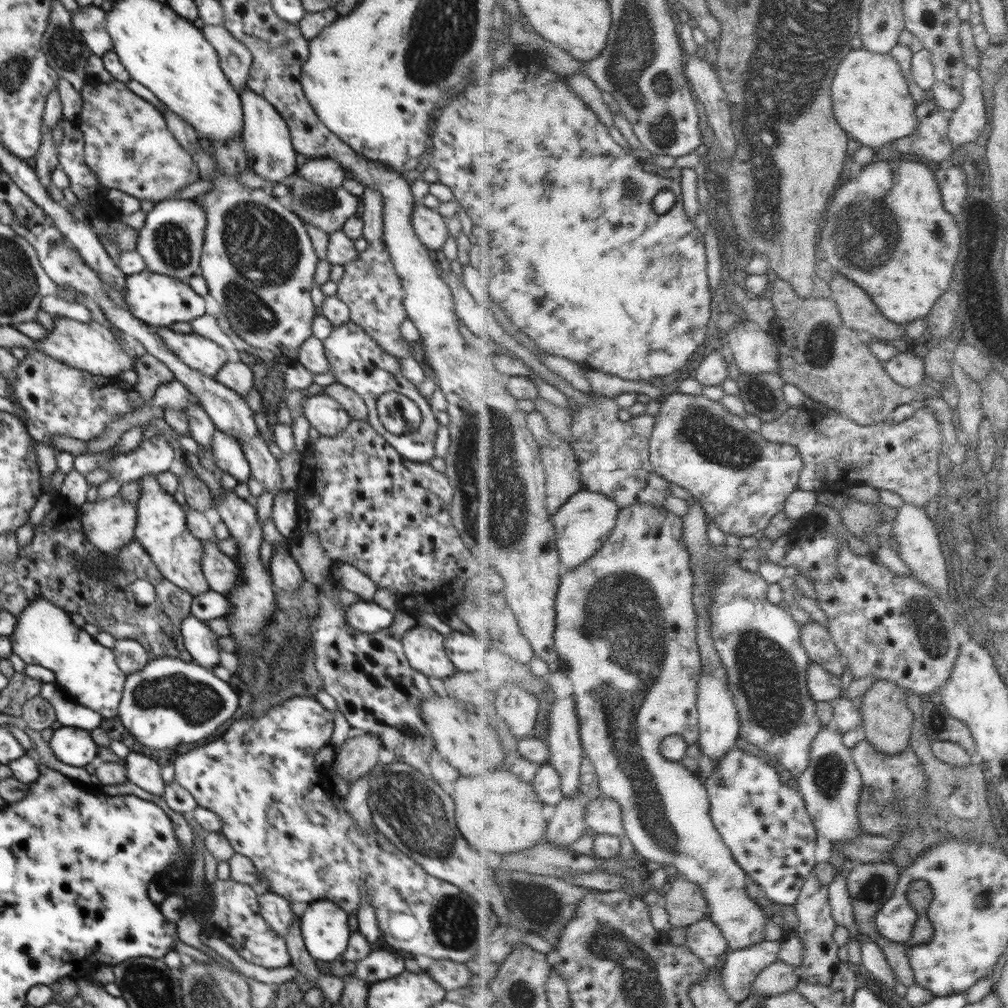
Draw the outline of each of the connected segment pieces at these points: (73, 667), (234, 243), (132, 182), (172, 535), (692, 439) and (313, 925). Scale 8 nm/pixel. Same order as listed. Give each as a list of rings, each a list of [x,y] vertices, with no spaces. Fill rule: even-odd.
[[[46,597],[35,598],[16,620],[15,631],[10,636],[14,654],[25,664],[38,664],[52,670],[56,684],[104,719],[117,716],[127,675],[117,665],[112,648],[102,646],[84,628],[76,627],[70,615],[52,605]]]
[[[242,132],[231,140],[211,141],[216,150],[216,156],[212,158],[217,161],[223,175],[208,180],[214,184],[214,189],[192,198],[203,206],[207,220],[199,273],[206,281],[210,296],[220,306],[221,314],[228,318],[232,331],[240,339],[294,362],[301,344],[312,337],[312,323],[317,315],[310,290],[315,284],[313,280],[319,258],[307,232],[307,224],[293,210],[276,201],[270,189],[248,189],[234,177],[242,170],[252,168],[241,136]]]
[[[116,80],[100,82],[96,86],[86,83],[82,87],[81,97],[83,105],[76,125],[84,135],[85,161],[104,188],[122,190],[139,201],[161,203],[163,200],[174,199],[179,190],[201,180],[192,155],[182,148],[173,132],[170,132],[164,120],[165,116],[150,102],[128,89],[126,83]]]
[[[146,475],[139,480],[142,483],[137,506],[135,538],[150,555],[157,569],[171,583],[189,592],[193,597],[210,590],[205,579],[202,559],[204,554],[201,540],[194,535],[187,525],[187,510],[174,500],[156,481],[156,476]]]
[[[679,390],[663,402],[652,440],[654,469],[692,493],[724,532],[740,537],[766,533],[774,517],[787,507],[791,494],[800,488],[806,467],[796,445],[774,442],[761,431],[750,430],[744,416],[730,412],[721,401]]]
[[[319,900],[309,903],[301,920],[301,936],[310,956],[332,962],[348,949],[352,932],[349,915],[335,902]]]

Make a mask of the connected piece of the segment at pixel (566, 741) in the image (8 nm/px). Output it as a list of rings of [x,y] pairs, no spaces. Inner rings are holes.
[[[555,700],[551,721],[552,728],[548,740],[552,752],[550,762],[556,765],[562,775],[565,796],[571,797],[582,791],[580,776],[585,751],[577,700]]]

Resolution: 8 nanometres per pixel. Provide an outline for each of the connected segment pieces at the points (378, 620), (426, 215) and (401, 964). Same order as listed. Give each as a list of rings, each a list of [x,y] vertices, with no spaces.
[[[357,601],[346,607],[347,623],[360,632],[378,632],[389,627],[394,620],[395,614],[384,610],[374,602]]]
[[[416,203],[411,214],[411,223],[420,242],[429,250],[440,251],[449,236],[446,210],[435,210]]]
[[[388,950],[372,951],[366,958],[355,963],[354,974],[367,984],[388,980],[405,969],[406,956]]]

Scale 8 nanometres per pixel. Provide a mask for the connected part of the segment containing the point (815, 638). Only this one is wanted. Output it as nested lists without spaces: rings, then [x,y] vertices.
[[[813,620],[802,627],[803,641],[813,662],[825,666],[835,675],[842,676],[849,662],[844,658],[830,628]]]

